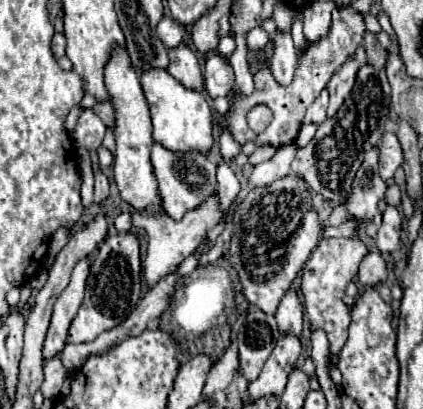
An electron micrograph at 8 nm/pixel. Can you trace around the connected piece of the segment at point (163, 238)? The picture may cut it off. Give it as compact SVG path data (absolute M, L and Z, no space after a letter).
M212 193L208 199L204 199L204 203L188 211L180 221L174 221L168 215L144 215L137 211L133 212L131 217L133 226L140 226L148 233L148 253L144 261L144 277L148 285L154 285L166 273L174 271L188 255L192 255L194 249L200 245L200 241L206 237L206 233L216 223L220 223L222 217L224 217L224 211L220 209L218 193Z

